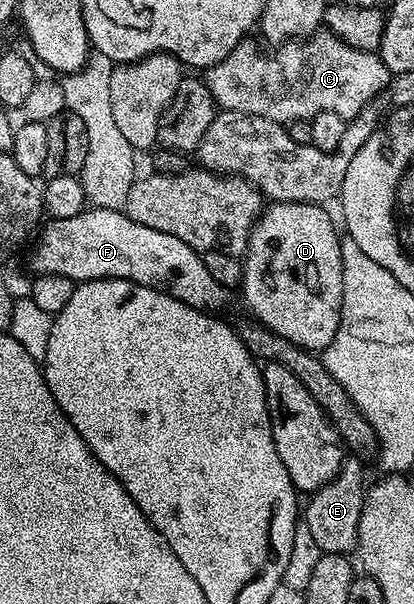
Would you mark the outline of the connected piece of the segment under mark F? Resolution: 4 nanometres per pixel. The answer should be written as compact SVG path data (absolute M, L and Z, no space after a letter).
M87 207L83 209L80 215L73 216L69 219L47 220L43 227L39 230L40 235L30 257L30 265L34 269L34 273L39 276L48 274L56 274L60 277L72 278L76 283L85 283L88 281L100 281L103 279L113 279L115 281L131 281L137 285L143 285L149 289L155 289L161 293L167 293L169 297L175 297L178 301L182 301L188 306L195 309L201 309L209 313L220 313L220 310L226 309L233 305L234 301L228 295L228 289L222 286L209 274L207 267L203 261L203 254L199 250L194 249L188 243L184 243L180 239L176 239L176 235L168 235L164 231L156 231L156 227L144 227L144 223L136 223L131 217L127 217L125 212L119 211L114 207Z

